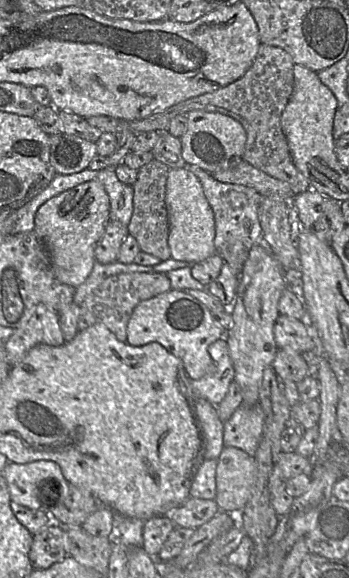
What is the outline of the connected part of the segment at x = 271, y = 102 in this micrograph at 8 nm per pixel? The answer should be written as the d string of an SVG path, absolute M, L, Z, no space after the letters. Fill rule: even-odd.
M261 44L252 65L245 74L214 92L189 98L161 112L137 120L126 121L101 115L87 117L86 120L91 126L100 129L103 133L116 133L127 129L132 133L140 134L150 131L165 131L173 117L187 114L193 110L228 115L240 122L247 134L242 160L272 177L287 182L294 193L299 194L309 190L310 186L293 161L288 140L281 125L282 113L293 92L294 66L292 57L285 50Z

